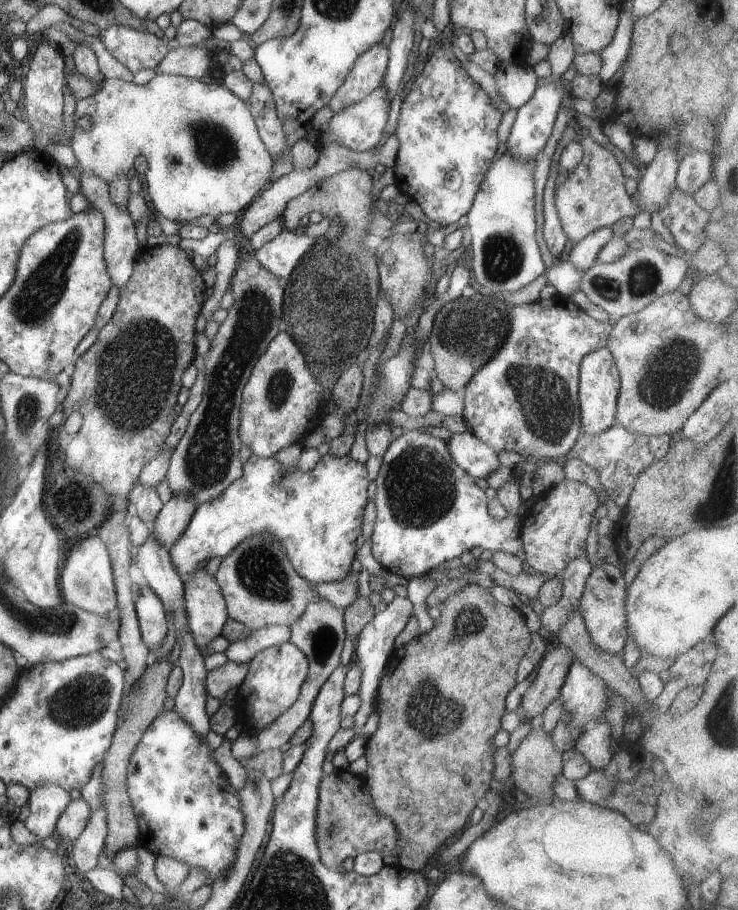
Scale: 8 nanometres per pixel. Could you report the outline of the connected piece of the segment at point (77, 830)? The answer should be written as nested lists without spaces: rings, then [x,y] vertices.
[[[83,798],[79,799],[72,799],[68,806],[64,809],[64,812],[60,815],[60,818],[57,820],[56,828],[54,835],[60,841],[63,838],[69,838],[71,841],[77,839],[81,834],[82,831],[85,829],[87,825],[88,819],[90,816],[90,808],[88,804]]]

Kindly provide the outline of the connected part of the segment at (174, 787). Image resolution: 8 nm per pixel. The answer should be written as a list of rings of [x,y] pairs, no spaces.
[[[163,710],[155,719],[154,722],[143,732],[140,742],[134,749],[134,754],[130,757],[128,763],[128,790],[131,803],[135,808],[135,817],[139,826],[138,844],[148,848],[157,855],[166,855],[177,861],[186,863],[186,866],[199,867],[204,869],[208,875],[207,884],[212,884],[222,872],[226,872],[230,868],[230,864],[236,856],[237,846],[240,842],[240,837],[244,832],[244,817],[241,811],[241,802],[237,797],[237,789],[232,787],[231,780],[225,774],[225,771],[220,769],[220,766],[214,761],[213,752],[208,748],[205,737],[198,736],[197,733],[190,728],[190,725],[178,714],[172,711]]]

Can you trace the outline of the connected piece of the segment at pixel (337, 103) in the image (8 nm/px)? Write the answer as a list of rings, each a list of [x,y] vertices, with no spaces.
[[[381,42],[363,52],[355,60],[342,86],[330,99],[328,106],[332,112],[343,111],[347,106],[356,104],[376,90],[385,79],[388,65],[389,50]]]

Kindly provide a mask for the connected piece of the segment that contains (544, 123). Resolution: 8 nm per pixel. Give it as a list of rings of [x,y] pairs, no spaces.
[[[561,79],[537,88],[532,98],[518,109],[517,118],[510,130],[510,135],[507,136],[507,150],[514,154],[519,163],[527,163],[529,160],[540,157],[552,134],[556,114],[562,106],[562,98],[564,98],[564,94],[568,95],[564,83]]]

